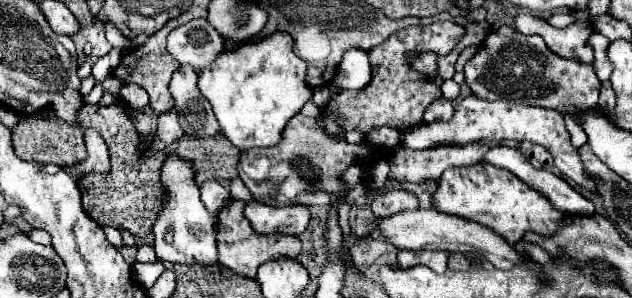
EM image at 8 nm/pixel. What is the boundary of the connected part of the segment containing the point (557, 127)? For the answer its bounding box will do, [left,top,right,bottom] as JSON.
[402,93,596,193]

